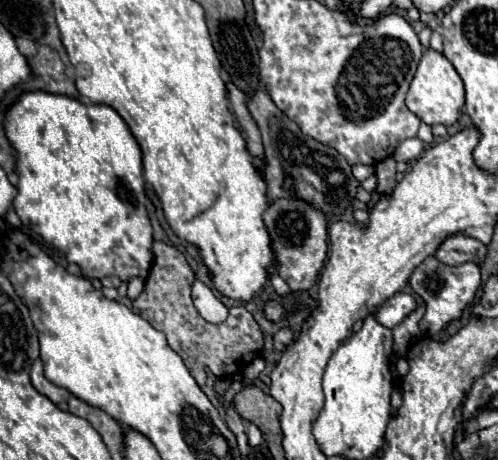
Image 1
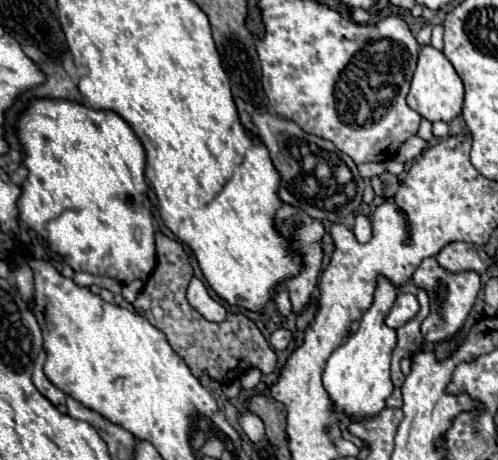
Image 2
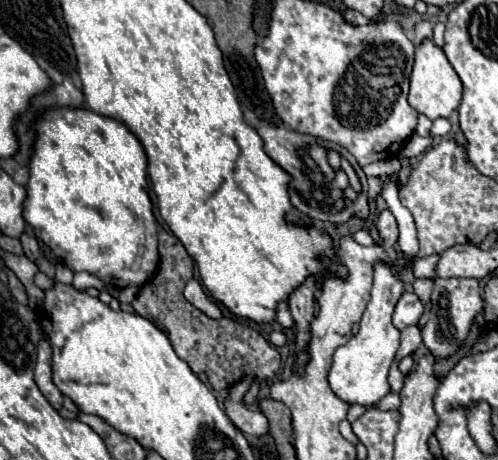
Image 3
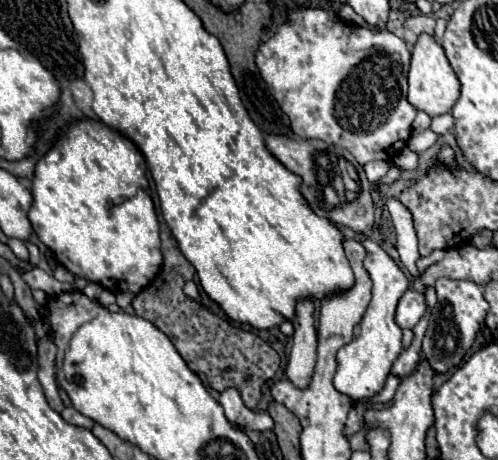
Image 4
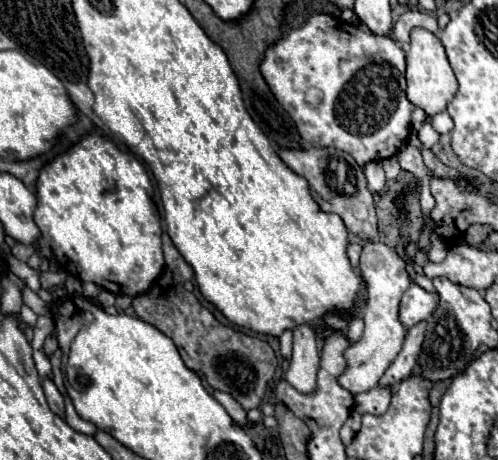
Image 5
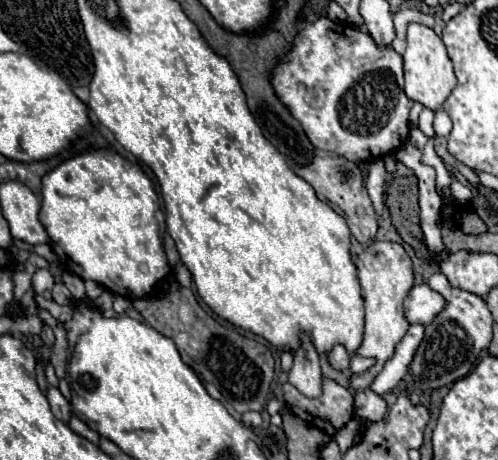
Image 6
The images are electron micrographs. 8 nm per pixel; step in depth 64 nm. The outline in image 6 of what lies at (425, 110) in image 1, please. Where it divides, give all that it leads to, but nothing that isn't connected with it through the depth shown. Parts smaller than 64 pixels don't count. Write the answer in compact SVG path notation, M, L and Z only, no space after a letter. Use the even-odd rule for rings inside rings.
M408 24L408 32L406 32L406 52L402 56L404 60L404 78L406 78L406 86L404 92L410 100L424 104L430 110L438 110L444 100L448 98L448 92L452 92L452 88L456 86L456 76L452 70L452 62L446 54L446 46L442 42L442 38L428 26L422 24Z

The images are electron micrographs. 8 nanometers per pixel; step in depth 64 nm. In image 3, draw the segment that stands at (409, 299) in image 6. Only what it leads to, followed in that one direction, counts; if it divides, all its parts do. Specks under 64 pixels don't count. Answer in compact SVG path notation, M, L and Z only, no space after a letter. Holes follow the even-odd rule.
M404 292L402 298L396 304L394 314L392 314L392 324L398 330L402 330L406 326L412 326L412 324L416 324L420 320L422 310L424 310L422 300L414 292Z

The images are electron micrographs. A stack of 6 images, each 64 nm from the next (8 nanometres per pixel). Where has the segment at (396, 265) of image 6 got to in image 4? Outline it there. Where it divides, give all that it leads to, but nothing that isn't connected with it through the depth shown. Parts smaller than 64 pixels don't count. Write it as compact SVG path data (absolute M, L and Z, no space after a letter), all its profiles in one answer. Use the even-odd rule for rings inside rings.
M366 238L362 244L366 248L364 268L368 270L372 280L372 300L368 304L368 310L362 316L360 336L356 336L350 344L340 348L338 370L334 374L336 390L350 396L354 402L362 398L370 398L382 390L392 362L402 352L402 330L394 320L394 312L400 296L408 290L408 278L398 268L398 264L386 254L386 250L370 238Z

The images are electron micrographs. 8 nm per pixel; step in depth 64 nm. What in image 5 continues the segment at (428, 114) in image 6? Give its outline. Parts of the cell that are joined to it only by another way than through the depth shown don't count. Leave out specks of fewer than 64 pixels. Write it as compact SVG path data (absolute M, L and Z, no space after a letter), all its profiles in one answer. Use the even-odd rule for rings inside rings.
M426 116L426 120L424 120L424 124L422 124L422 128L420 128L420 138L422 138L422 144L424 144L424 148L426 150L430 150L436 142L438 142L438 132L430 126L430 116Z

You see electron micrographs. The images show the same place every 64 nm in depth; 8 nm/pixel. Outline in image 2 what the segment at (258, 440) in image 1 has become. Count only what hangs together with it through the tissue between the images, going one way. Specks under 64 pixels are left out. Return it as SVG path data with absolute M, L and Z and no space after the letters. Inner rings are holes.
M252 412L240 414L240 428L252 442L258 442L264 438L264 422L260 420L260 416Z

